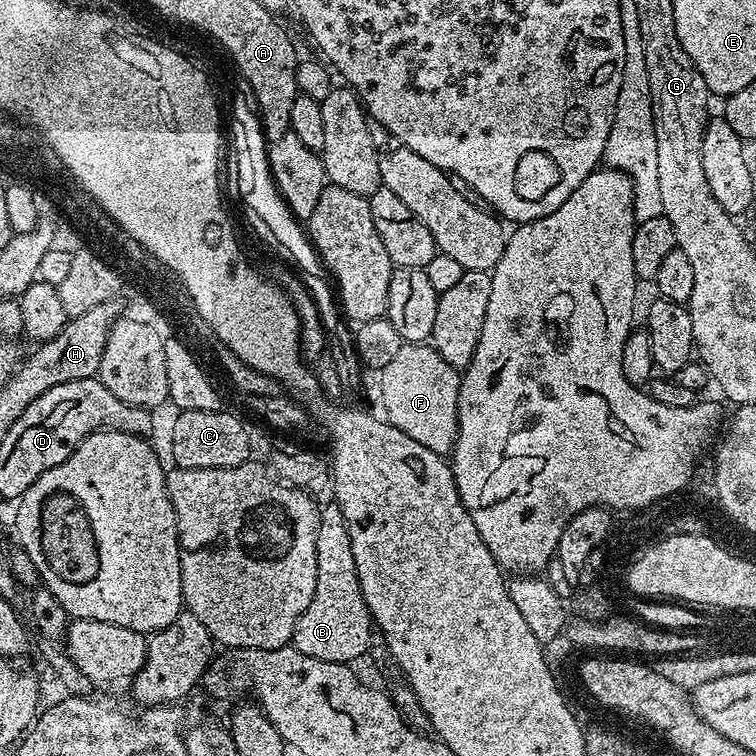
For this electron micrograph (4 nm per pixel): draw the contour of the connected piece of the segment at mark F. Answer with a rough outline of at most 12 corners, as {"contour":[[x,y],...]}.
{"contour":[[431,343],[382,372],[386,419],[426,450],[456,445],[461,373]]}

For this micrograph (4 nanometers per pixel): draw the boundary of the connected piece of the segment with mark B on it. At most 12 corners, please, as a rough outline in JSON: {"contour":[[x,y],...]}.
{"contour":[[320,508],[316,585],[291,647],[348,664],[369,651],[350,530]]}

